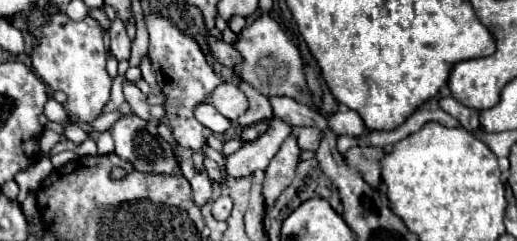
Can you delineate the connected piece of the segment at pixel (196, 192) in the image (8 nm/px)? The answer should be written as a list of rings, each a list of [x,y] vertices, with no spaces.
[[[199,171],[193,179],[191,179],[191,189],[193,199],[197,205],[205,205],[211,197],[211,189],[213,189],[213,181],[207,177],[205,171]]]

